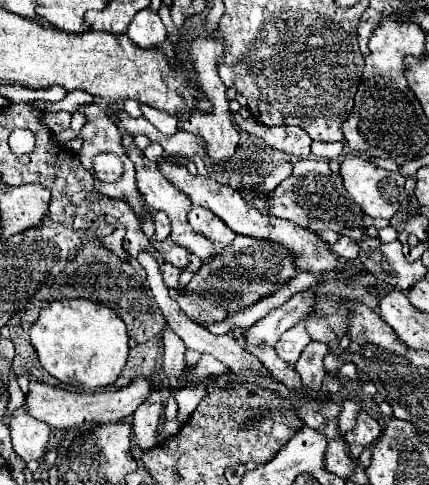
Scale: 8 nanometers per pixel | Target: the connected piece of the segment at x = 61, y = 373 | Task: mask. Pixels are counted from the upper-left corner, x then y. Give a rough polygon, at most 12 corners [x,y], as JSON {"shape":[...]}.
{"shape":[[89,299],[37,307],[43,369],[67,385],[109,387],[129,337]]}

